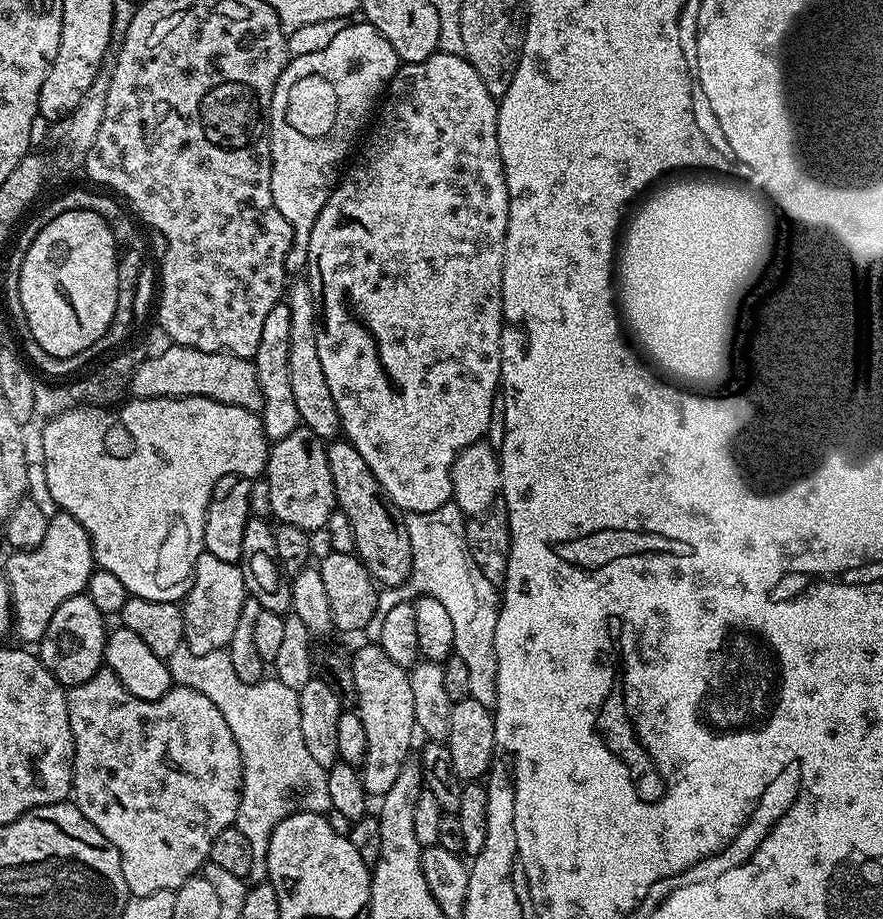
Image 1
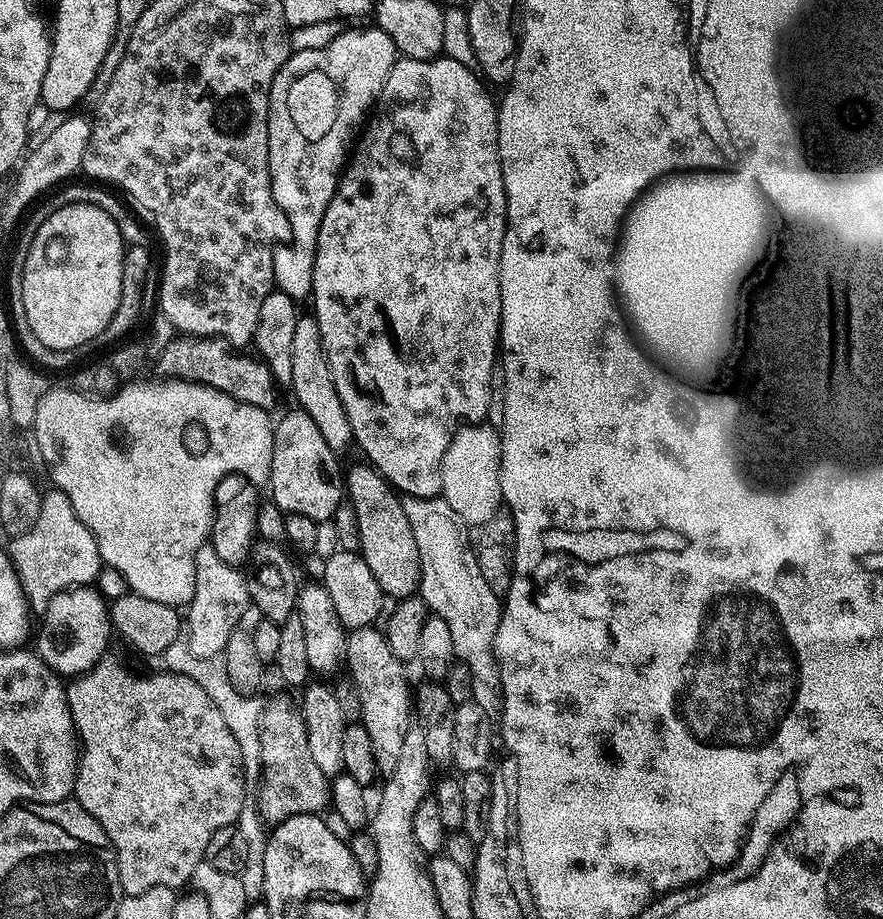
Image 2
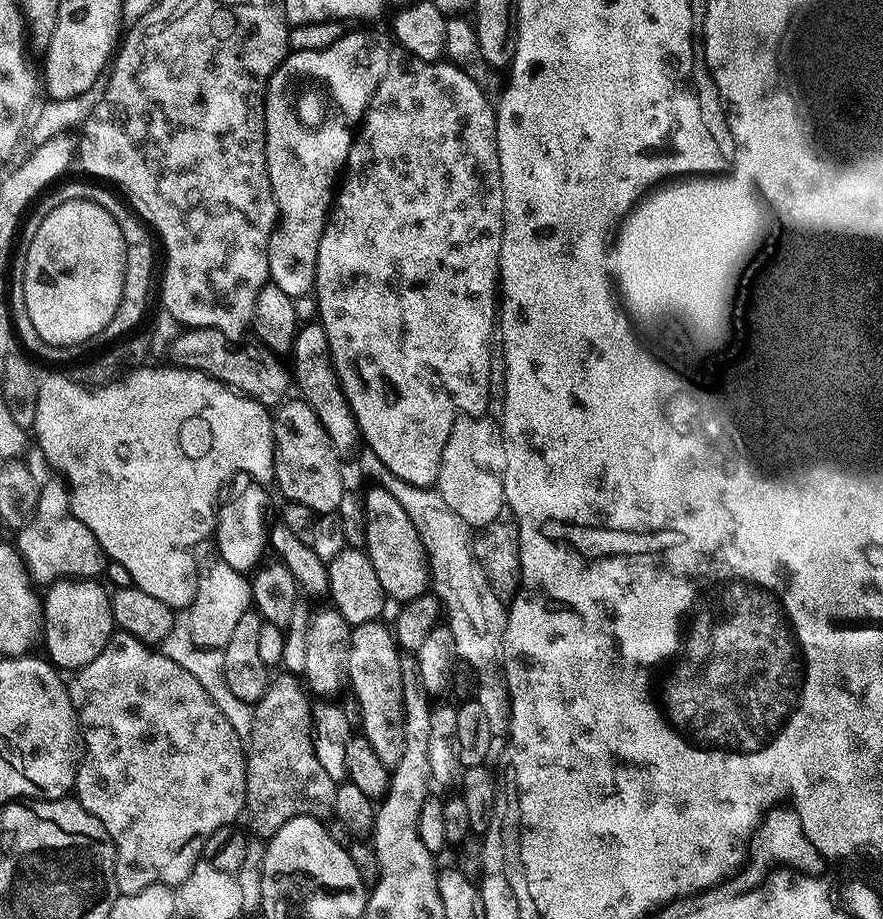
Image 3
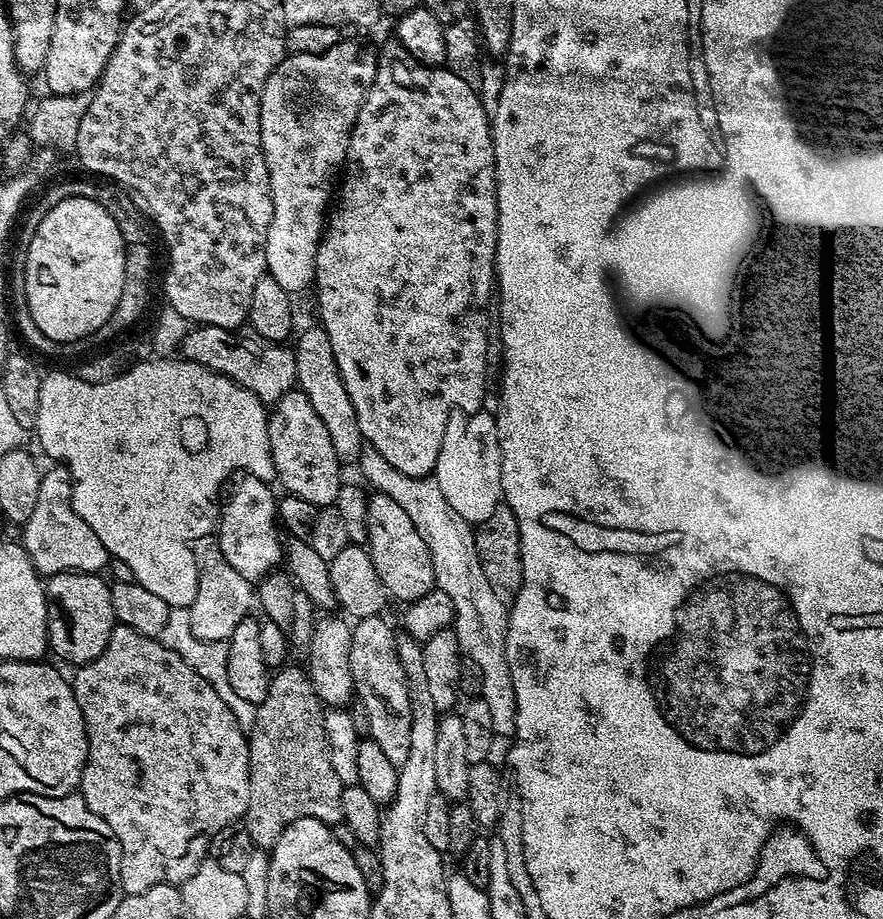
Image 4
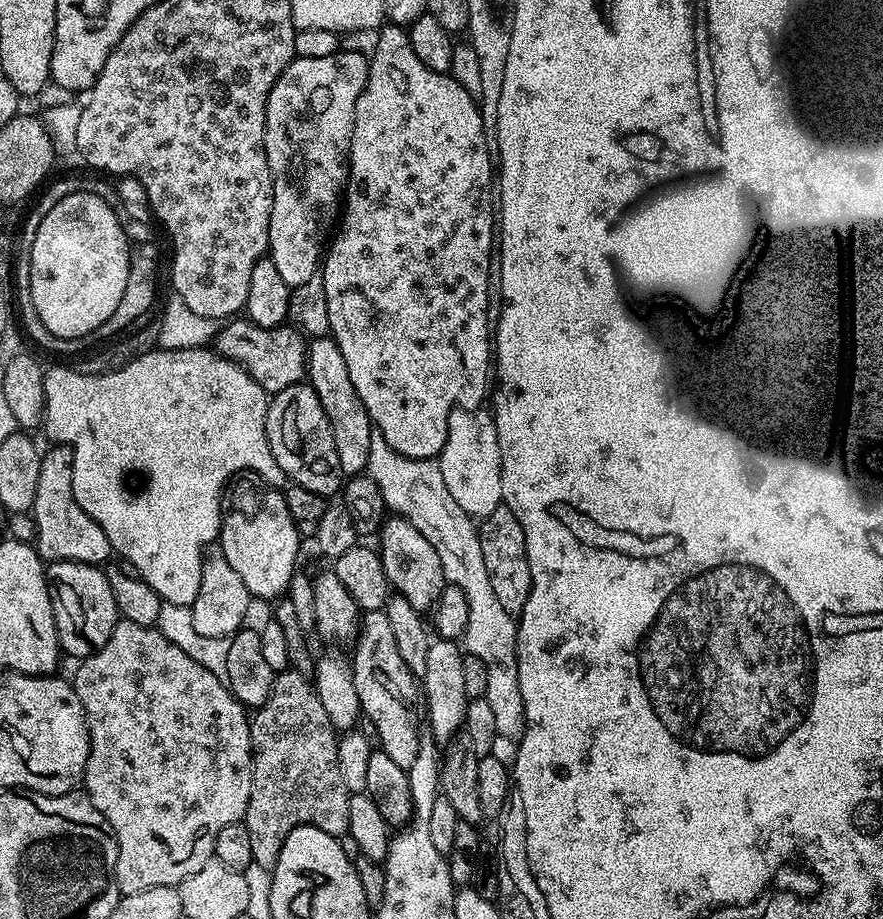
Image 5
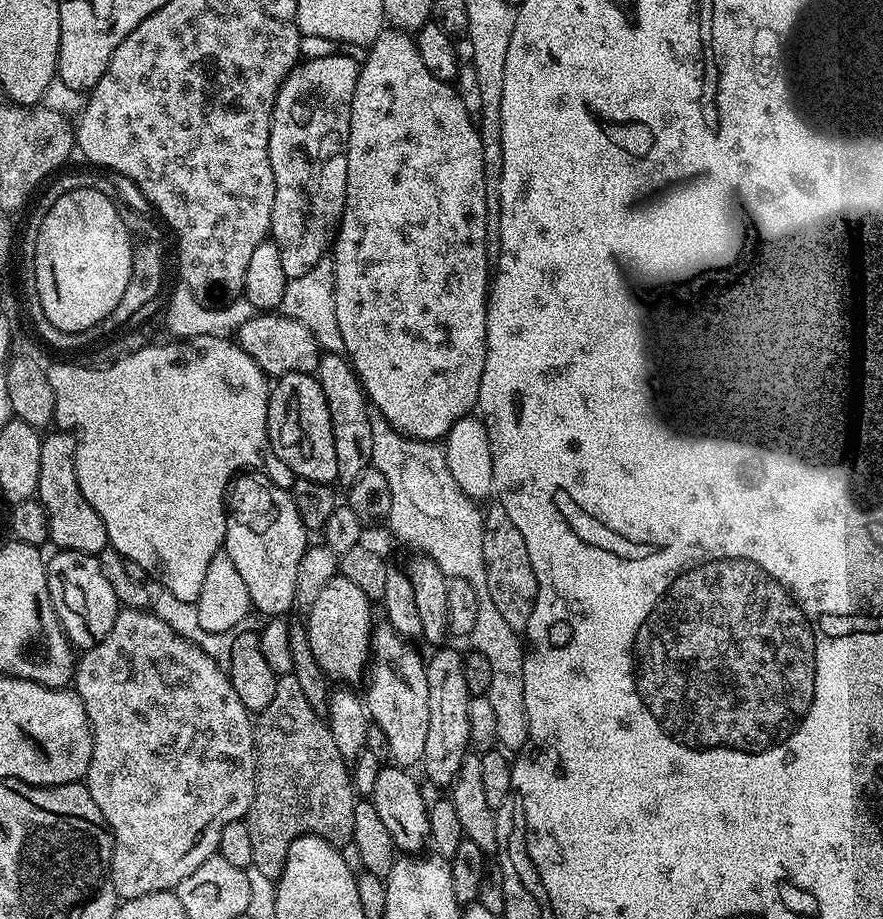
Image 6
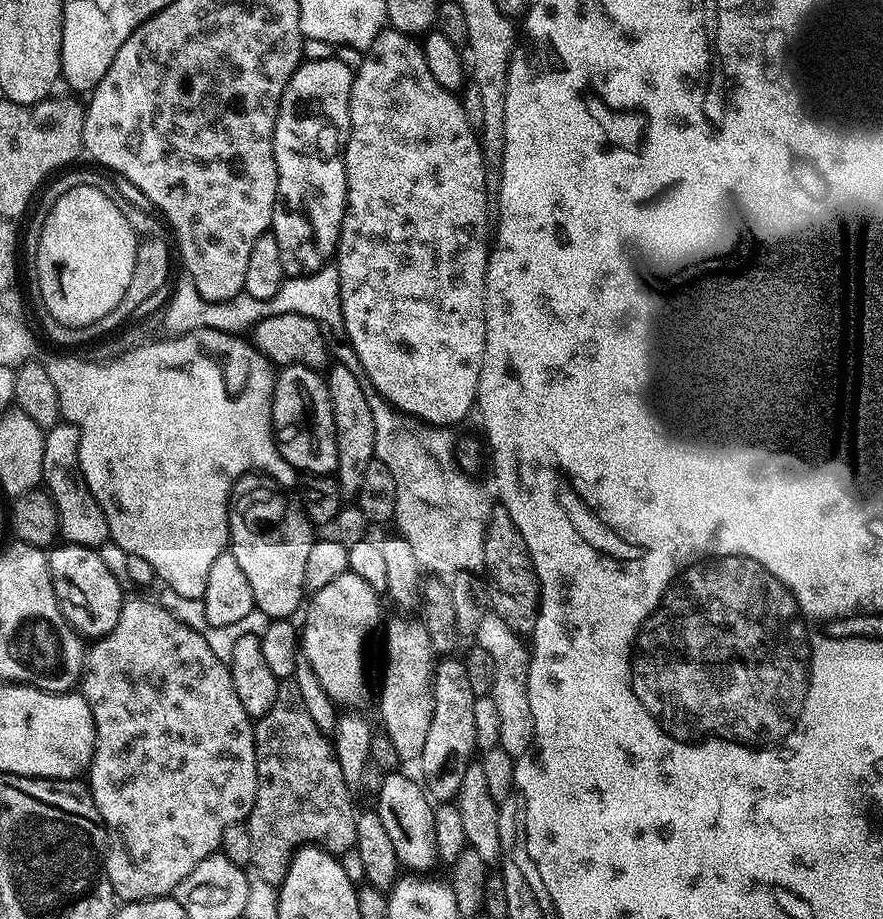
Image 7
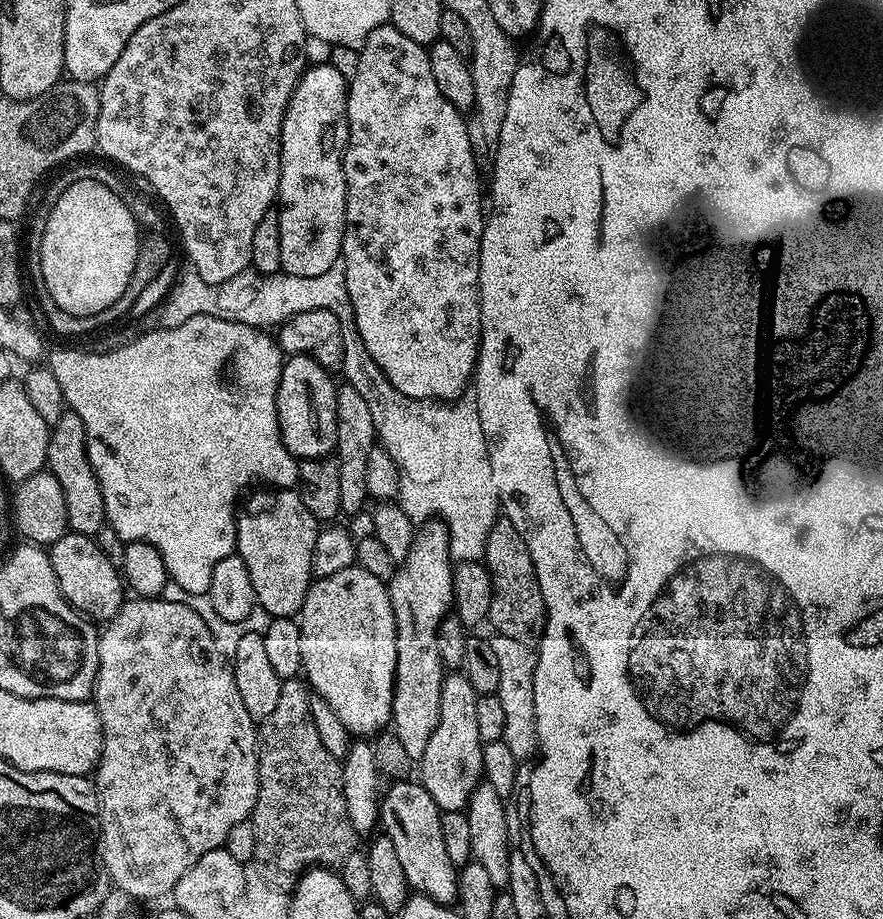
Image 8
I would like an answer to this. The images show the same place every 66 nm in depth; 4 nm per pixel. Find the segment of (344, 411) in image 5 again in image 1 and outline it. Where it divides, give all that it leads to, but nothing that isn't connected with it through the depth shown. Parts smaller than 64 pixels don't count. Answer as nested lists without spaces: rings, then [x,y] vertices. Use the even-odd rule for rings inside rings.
[[[300,278],[296,285],[286,292],[286,303],[290,310],[290,387],[294,389],[294,403],[298,406],[298,414],[303,427],[312,431],[319,440],[331,442],[341,435],[338,406],[334,406],[334,394],[330,394],[330,386],[326,386],[326,374],[322,374],[322,362],[318,358],[318,305],[312,295],[312,287],[307,279]]]

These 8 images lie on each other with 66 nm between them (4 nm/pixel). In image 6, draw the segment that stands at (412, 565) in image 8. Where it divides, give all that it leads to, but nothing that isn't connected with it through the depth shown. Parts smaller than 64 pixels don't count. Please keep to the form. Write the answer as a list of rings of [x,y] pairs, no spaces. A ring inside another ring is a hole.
[[[399,635],[389,637],[388,649],[376,660],[376,668],[380,672],[374,673],[368,684],[366,711],[371,723],[380,727],[386,736],[391,763],[412,770],[424,759],[426,730],[430,730],[430,686],[426,686],[426,660]]]

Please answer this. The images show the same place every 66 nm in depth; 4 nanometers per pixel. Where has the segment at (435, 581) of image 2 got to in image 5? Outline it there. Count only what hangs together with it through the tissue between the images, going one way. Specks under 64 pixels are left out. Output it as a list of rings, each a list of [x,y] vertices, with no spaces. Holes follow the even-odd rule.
[[[379,435],[370,438],[370,458],[367,475],[378,482],[382,490],[385,509],[389,513],[408,520],[442,558],[444,579],[458,586],[466,594],[466,606],[470,616],[466,618],[466,630],[462,637],[462,648],[467,654],[480,658],[487,671],[486,692],[483,699],[490,702],[494,714],[497,737],[504,736],[511,742],[519,741],[524,734],[524,707],[522,690],[518,686],[518,662],[516,661],[516,625],[513,613],[506,611],[502,602],[494,595],[490,586],[490,574],[482,562],[480,533],[473,517],[458,506],[443,482],[442,470],[435,459],[411,460],[398,454]]]

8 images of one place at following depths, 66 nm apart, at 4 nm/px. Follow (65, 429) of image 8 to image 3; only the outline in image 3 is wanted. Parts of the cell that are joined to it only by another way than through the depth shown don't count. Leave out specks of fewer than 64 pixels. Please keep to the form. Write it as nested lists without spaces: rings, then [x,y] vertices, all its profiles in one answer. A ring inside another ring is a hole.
[[[45,479],[41,483],[34,518],[30,518],[28,525],[15,533],[14,539],[14,547],[29,577],[42,586],[73,578],[96,578],[106,568],[106,557],[98,538],[94,538],[92,531],[73,514],[72,497],[63,479],[55,479]]]

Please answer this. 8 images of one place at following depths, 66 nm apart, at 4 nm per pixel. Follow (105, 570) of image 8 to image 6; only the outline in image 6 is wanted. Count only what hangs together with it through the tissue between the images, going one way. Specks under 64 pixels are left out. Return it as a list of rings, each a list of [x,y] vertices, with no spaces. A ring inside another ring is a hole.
[[[56,550],[53,551],[53,553],[53,556],[51,557],[49,555],[46,560],[46,567],[48,569],[48,589],[50,590],[52,605],[58,614],[60,625],[64,627],[64,633],[68,635],[69,642],[71,642],[77,649],[87,650],[94,647],[94,645],[100,641],[100,637],[105,636],[105,634],[110,630],[110,626],[114,626],[114,618],[116,617],[116,613],[120,611],[122,605],[114,594],[114,586],[110,586],[110,582],[106,580],[106,574],[102,574],[102,566],[100,565],[99,559],[97,559],[95,555],[87,552],[65,552],[63,550]]]

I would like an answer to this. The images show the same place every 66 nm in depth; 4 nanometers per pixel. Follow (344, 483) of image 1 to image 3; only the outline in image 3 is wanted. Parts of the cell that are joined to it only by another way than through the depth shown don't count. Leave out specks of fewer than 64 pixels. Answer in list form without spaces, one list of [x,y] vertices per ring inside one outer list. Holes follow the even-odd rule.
[[[372,486],[368,493],[363,493],[362,503],[366,522],[363,549],[370,558],[370,566],[374,566],[374,574],[378,574],[378,582],[382,582],[385,597],[389,601],[407,602],[425,595],[430,588],[428,556],[424,553],[422,538],[418,538],[418,530],[414,530],[414,522],[410,522],[410,514],[402,510],[402,502],[390,490]]]

